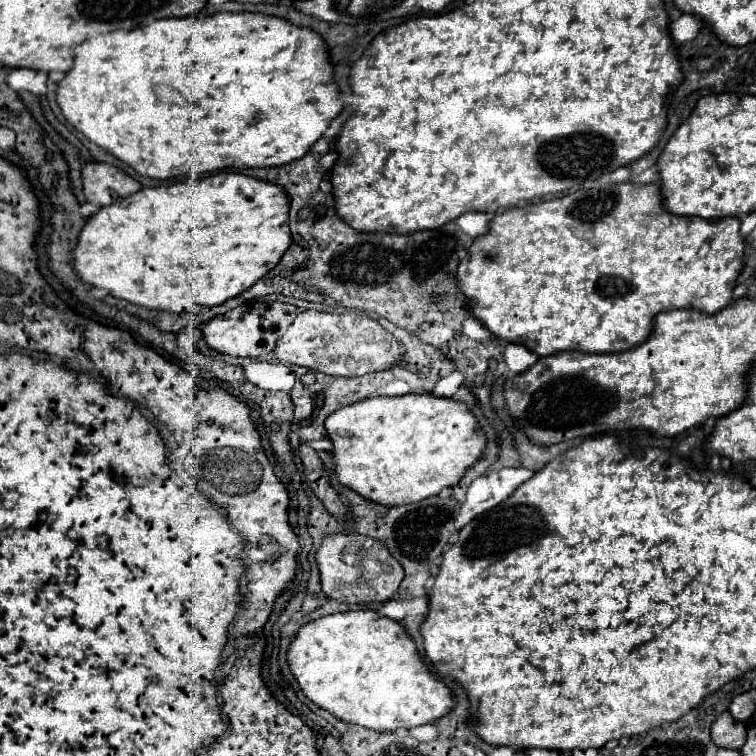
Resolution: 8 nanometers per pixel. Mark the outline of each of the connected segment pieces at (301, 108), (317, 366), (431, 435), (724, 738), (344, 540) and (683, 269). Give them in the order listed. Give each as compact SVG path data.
M213 13L213 15L191 15L177 19L159 19L145 27L133 31L117 29L113 33L97 35L75 47L75 67L59 83L57 103L65 119L81 133L85 133L93 143L115 155L117 159L131 165L139 175L153 179L173 179L181 175L207 175L211 171L221 171L229 167L273 167L289 163L297 157L303 157L311 145L325 133L329 123L343 111L345 101L333 79L333 65L327 55L327 45L319 33L309 27L297 27L291 21L285 21L275 15L263 13Z
M303 311L289 325L287 335L277 341L273 355L285 365L301 365L313 371L327 375L359 377L375 371L387 371L395 367L405 349L401 343L379 325L377 319L367 315L357 315L355 311L347 313L325 313L325 311Z
M433 393L363 399L337 409L325 421L325 427L335 445L333 457L337 463L339 481L365 499L389 507L417 503L441 493L445 487L455 487L465 471L479 461L487 445L485 433L479 431L477 421L465 403L449 397L437 397Z
M729 711L721 713L713 727L711 727L711 739L715 741L717 747L727 747L727 749L741 749L747 737L747 725L741 721L735 721Z
M341 533L325 537L315 557L317 557L319 571L321 571L323 593L343 603L389 601L405 577L405 571L397 563L397 559L393 559L389 549L379 539L373 539L373 537L341 535Z
M631 181L607 185L603 189L587 189L587 191L575 191L561 199L541 201L537 205L525 205L521 209L509 209L503 213L497 213L493 221L489 223L489 231L473 241L473 245L467 251L467 257L459 263L459 289L467 297L467 305L471 313L483 321L483 325L497 337L509 343L525 345L527 349L535 351L541 357L559 353L559 351L585 351L585 353L615 353L615 351L627 351L631 347L641 345L651 335L653 319L657 313L675 307L675 309L699 309L703 313L717 313L723 307L727 307L733 299L733 289L737 285L737 277L743 267L743 251L745 251L745 239L739 233L741 219L715 219L713 223L709 219L699 217L685 217L685 215L673 215L663 207L661 189L657 183L637 185Z

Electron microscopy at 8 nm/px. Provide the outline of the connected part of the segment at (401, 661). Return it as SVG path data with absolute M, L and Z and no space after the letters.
M377 611L333 613L303 625L289 647L287 659L303 693L313 703L347 723L355 723L379 733L433 723L455 707L451 689L423 663L407 629L399 621L381 617Z

